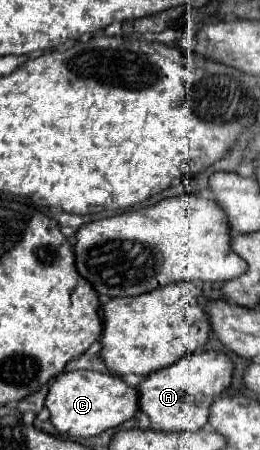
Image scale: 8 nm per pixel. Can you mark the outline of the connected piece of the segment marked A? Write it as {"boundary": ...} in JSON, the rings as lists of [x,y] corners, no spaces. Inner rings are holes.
{"boundary":[[[194,352],[168,368],[152,372],[136,386],[138,410],[150,418],[150,430],[180,432],[200,430],[208,420],[208,408],[216,396],[230,386],[232,362],[224,352]],[[182,424],[182,426],[178,426]]]}

